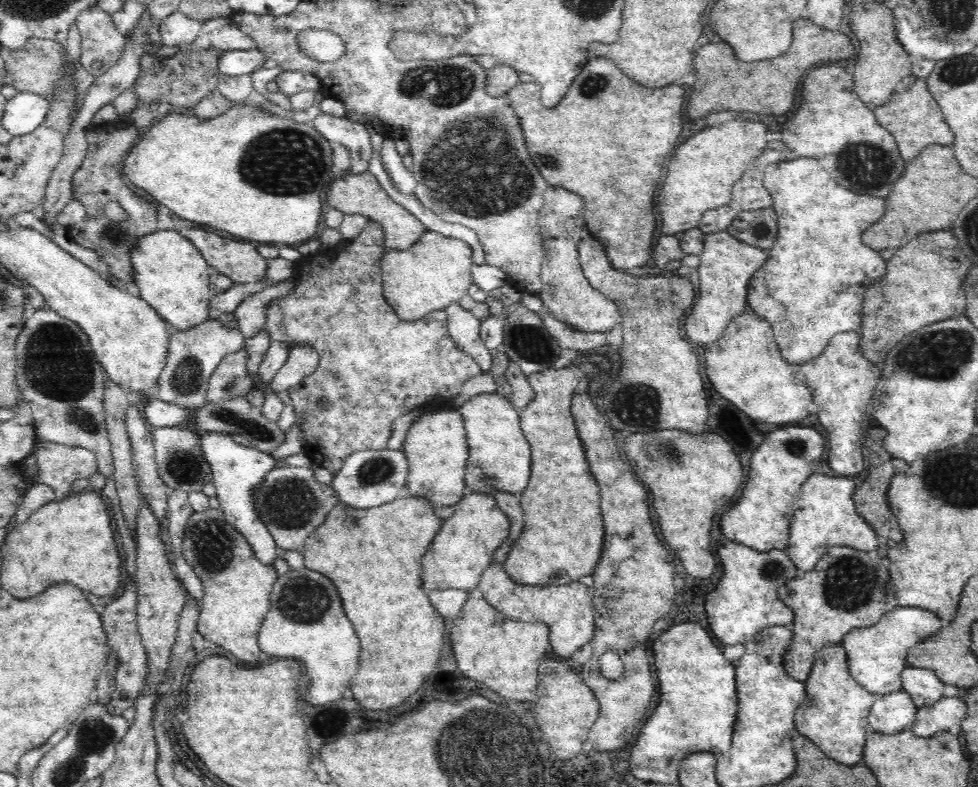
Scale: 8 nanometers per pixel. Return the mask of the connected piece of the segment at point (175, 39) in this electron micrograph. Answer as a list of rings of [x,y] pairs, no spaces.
[[[176,10],[160,20],[160,34],[163,46],[184,46],[190,44],[200,34],[202,22]]]

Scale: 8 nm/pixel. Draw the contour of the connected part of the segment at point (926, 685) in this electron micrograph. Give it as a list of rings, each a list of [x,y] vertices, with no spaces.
[[[907,666],[901,677],[903,690],[910,694],[918,708],[932,706],[944,696],[946,684],[929,668]]]

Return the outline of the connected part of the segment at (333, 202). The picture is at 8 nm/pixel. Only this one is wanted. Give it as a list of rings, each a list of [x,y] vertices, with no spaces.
[[[369,170],[360,174],[351,173],[337,179],[334,178],[325,192],[325,196],[330,207],[337,208],[344,214],[358,212],[369,220],[380,223],[385,232],[385,248],[387,251],[410,248],[427,231],[419,218],[416,218],[407,208],[404,208],[404,205],[392,200],[392,197],[382,188],[378,178]]]

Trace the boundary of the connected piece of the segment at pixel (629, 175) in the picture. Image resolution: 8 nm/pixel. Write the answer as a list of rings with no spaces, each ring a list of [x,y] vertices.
[[[592,57],[572,83],[566,96],[555,106],[544,106],[541,101],[541,86],[537,82],[513,86],[506,100],[515,109],[520,119],[530,156],[536,160],[538,154],[544,158],[558,156],[558,174],[554,168],[540,168],[542,176],[552,186],[568,188],[584,198],[584,218],[588,220],[589,234],[605,246],[612,267],[625,272],[644,267],[653,256],[652,236],[656,230],[654,214],[654,192],[660,180],[660,168],[666,156],[674,150],[682,132],[682,108],[684,108],[683,85],[672,83],[659,89],[646,88],[628,80],[612,60]]]

